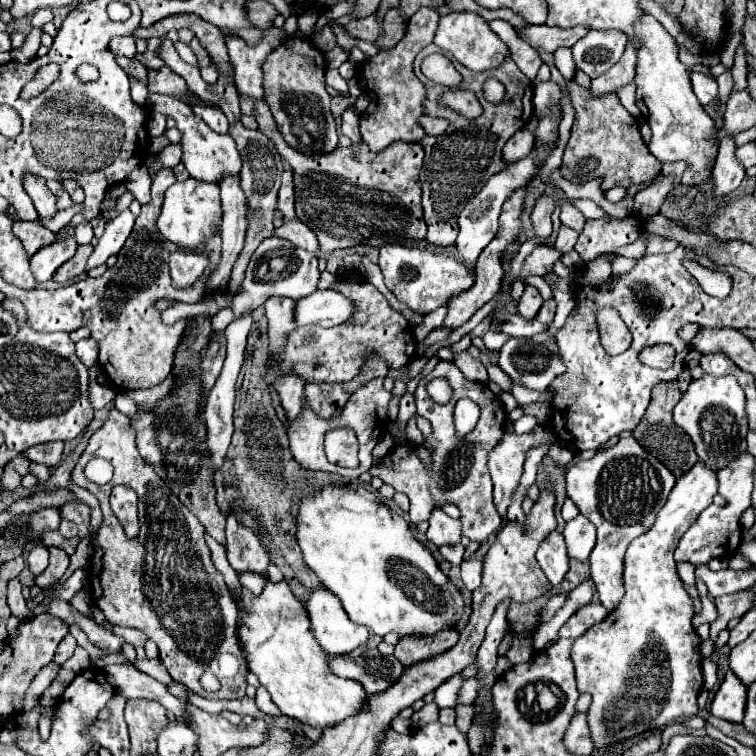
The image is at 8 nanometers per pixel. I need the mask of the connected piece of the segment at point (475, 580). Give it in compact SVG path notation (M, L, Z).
M484 557L479 559L470 559L470 561L464 561L460 565L462 569L462 581L466 585L466 589L474 591L480 587L480 579L482 579L482 564Z

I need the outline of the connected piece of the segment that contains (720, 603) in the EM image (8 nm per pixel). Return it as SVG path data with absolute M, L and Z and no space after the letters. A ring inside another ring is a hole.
M738 591L732 595L724 595L714 599L714 605L718 609L718 619L710 623L710 639L716 643L718 633L728 625L730 619L742 617L752 605L748 605L748 591Z

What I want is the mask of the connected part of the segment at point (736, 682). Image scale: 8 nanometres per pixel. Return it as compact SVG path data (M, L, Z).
M728 671L720 689L712 699L710 711L720 719L740 723L744 717L744 701L746 701L746 685L732 671Z

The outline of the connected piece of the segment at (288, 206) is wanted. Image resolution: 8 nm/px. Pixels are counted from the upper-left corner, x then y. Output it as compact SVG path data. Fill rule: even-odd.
M286 167L282 173L282 187L278 193L278 209L282 211L284 219L296 217L296 211L294 211L294 177L292 177L290 167Z

